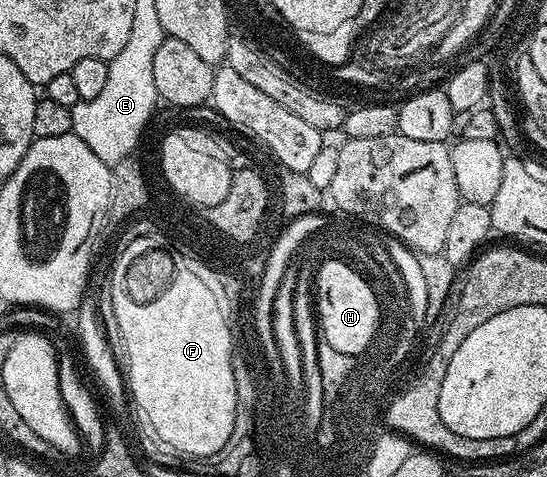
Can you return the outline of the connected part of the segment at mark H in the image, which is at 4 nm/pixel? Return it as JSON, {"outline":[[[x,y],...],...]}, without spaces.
{"outline":[[[328,265],[326,269],[316,270],[315,314],[319,322],[319,333],[328,336],[337,350],[348,354],[359,351],[361,345],[369,342],[369,333],[373,333],[377,322],[377,308],[373,297],[361,281],[353,278],[344,265]]]}

